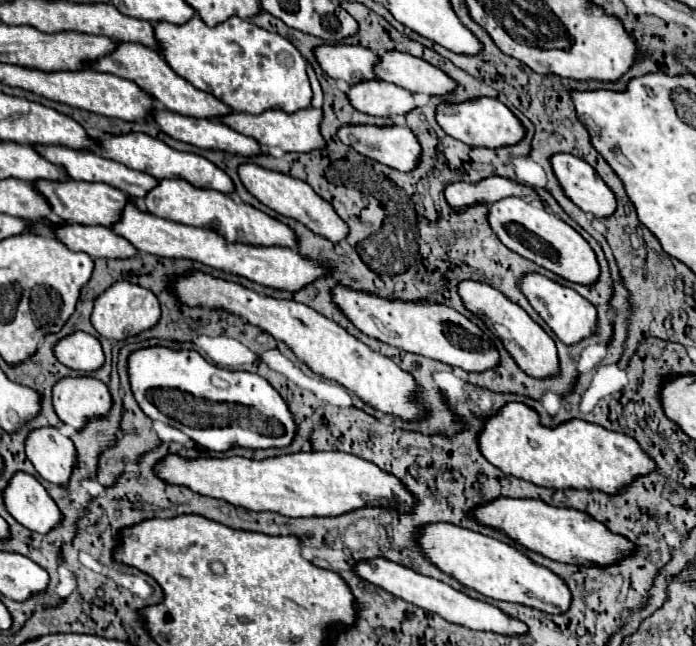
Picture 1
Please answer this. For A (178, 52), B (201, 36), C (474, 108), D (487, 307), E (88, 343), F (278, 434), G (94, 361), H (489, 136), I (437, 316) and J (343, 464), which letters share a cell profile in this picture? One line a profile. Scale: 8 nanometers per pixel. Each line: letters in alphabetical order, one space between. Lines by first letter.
A B
C H
D
E G
F
I
J

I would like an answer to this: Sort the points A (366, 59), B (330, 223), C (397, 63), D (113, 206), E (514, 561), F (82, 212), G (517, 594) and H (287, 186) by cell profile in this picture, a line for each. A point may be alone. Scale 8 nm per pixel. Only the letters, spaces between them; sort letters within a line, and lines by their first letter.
A
B H
C
D F
E G

